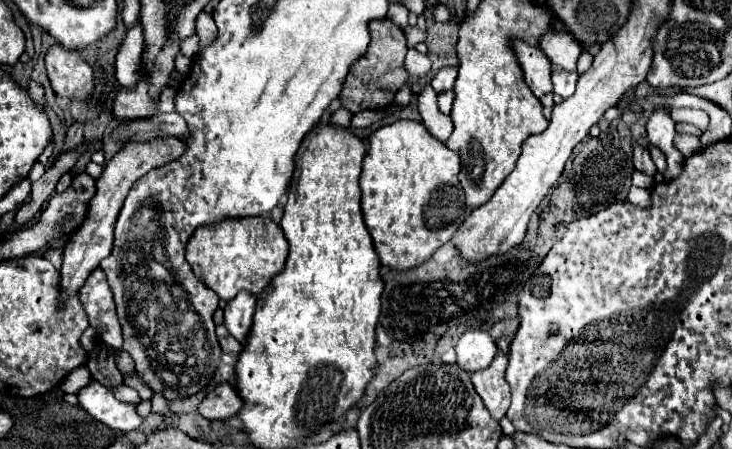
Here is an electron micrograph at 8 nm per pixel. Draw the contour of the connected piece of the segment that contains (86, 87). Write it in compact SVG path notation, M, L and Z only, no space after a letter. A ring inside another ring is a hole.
M53 45L45 55L45 67L55 95L79 101L93 95L93 69L83 61L79 51L69 53L61 45Z

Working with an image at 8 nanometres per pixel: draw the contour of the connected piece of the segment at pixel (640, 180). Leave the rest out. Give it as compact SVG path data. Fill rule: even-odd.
M633 171L631 173L631 183L637 185L637 187L643 187L643 189L651 189L655 181L653 181L653 177L649 177L649 175L641 173L641 171Z

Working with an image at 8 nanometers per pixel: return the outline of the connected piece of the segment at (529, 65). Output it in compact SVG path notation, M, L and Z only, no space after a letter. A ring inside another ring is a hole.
M515 41L515 53L517 59L521 63L521 69L525 73L525 81L531 87L533 95L537 99L541 99L543 95L553 91L551 85L551 63L549 59L543 55L541 49L525 45L521 41Z

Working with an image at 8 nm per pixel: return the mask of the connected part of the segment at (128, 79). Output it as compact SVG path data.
M141 23L131 29L121 45L121 51L117 53L117 81L123 83L125 87L133 87L137 83L137 73L139 73L139 59L143 53L143 27Z

